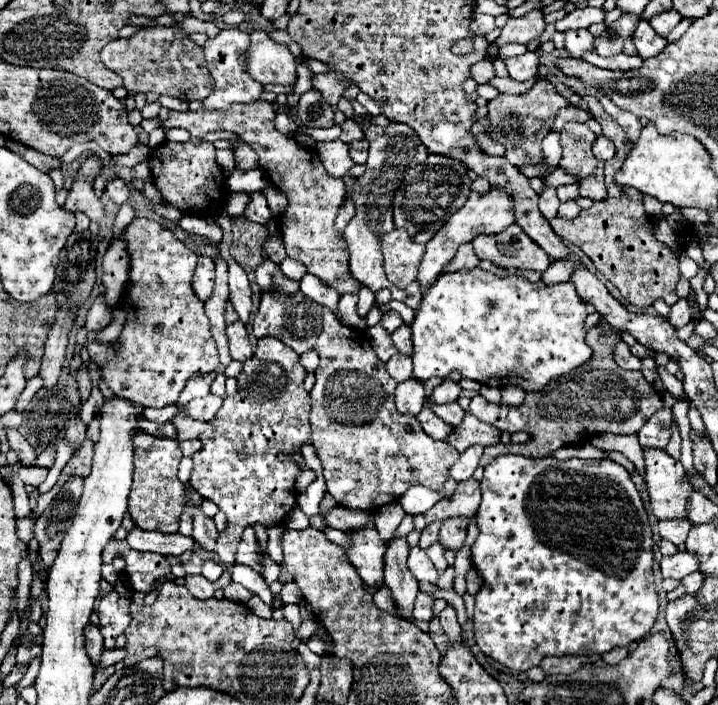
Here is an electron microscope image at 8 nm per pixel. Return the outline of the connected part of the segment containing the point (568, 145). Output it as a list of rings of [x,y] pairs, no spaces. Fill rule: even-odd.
[[[567,122],[567,128],[561,130],[561,168],[569,174],[573,174],[577,180],[583,180],[589,176],[595,166],[597,158],[591,152],[591,144],[595,140],[595,134],[581,122]]]

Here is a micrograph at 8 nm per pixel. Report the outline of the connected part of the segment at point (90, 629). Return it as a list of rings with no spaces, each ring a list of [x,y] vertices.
[[[89,624],[89,626],[85,628],[85,638],[87,638],[87,654],[89,654],[89,658],[93,660],[93,664],[97,666],[101,654],[105,652],[103,636],[101,636],[101,632],[99,632],[99,628],[97,628],[95,624]]]

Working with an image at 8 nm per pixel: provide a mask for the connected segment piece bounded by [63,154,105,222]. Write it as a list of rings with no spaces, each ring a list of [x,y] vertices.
[[[91,154],[89,158],[85,158],[81,162],[81,168],[77,172],[77,178],[73,182],[73,186],[69,188],[67,200],[63,204],[63,210],[67,212],[83,212],[91,218],[91,222],[101,222],[105,216],[103,204],[99,200],[99,196],[95,194],[93,188],[93,180],[99,174],[103,166],[103,160],[99,154]]]

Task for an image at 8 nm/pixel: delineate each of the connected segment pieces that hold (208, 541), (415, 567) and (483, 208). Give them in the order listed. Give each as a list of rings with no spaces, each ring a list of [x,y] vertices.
[[[201,510],[193,512],[193,538],[199,540],[203,550],[213,550],[215,548],[215,540],[217,540],[217,528],[213,524],[211,518],[203,516]]]
[[[419,546],[411,548],[407,566],[409,566],[409,570],[413,572],[413,576],[415,576],[419,582],[431,582],[431,584],[435,584],[437,578],[439,578],[439,572],[435,570],[435,566],[431,564],[431,560],[427,558],[425,550],[421,550]]]
[[[491,188],[491,192],[487,194],[477,194],[477,192],[471,192],[471,196],[467,198],[465,206],[459,208],[449,220],[447,224],[425,244],[425,254],[421,258],[421,264],[419,264],[419,276],[417,276],[417,282],[421,286],[421,290],[427,290],[435,280],[437,276],[443,272],[443,268],[451,262],[451,258],[455,256],[457,248],[465,242],[471,242],[477,234],[497,234],[497,232],[503,232],[503,228],[507,228],[509,224],[513,224],[515,218],[513,218],[513,206],[511,206],[511,198],[497,190],[497,188]]]

